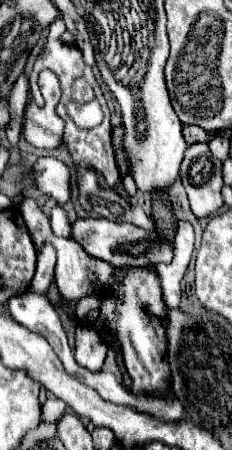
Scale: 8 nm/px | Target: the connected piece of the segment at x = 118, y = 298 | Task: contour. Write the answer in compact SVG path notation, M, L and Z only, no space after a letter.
M149 266L149 270L135 270L135 268L117 268L117 272L125 274L123 284L111 286L111 296L103 300L101 306L101 318L107 322L109 332L117 334L129 334L129 340L137 352L137 358L123 358L125 368L133 380L133 392L157 392L167 394L169 390L169 364L165 364L163 348L157 348L157 334L151 324L151 318L163 318L165 316L165 302L159 286L159 276L155 272L155 266Z

